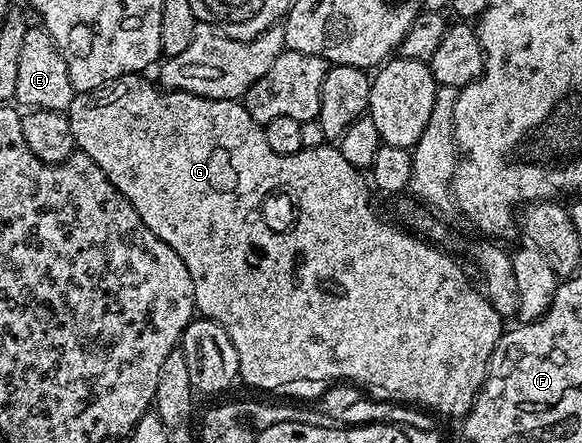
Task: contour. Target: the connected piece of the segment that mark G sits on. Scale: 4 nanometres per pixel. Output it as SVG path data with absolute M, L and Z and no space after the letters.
M126 74L123 78L102 86L97 96L76 96L65 113L71 121L76 147L89 155L97 168L101 168L109 181L127 197L129 204L133 204L145 228L149 228L149 232L169 244L169 248L173 248L173 252L181 256L185 268L189 268L195 293L195 309L202 317L211 318L221 324L225 332L229 332L229 340L233 340L233 348L237 348L239 378L259 390L283 390L286 386L291 386L295 394L302 392L303 382L354 384L368 391L426 408L439 416L448 414L456 420L466 418L479 395L479 389L483 387L493 348L505 329L504 319L493 308L486 293L479 291L478 294L471 287L466 272L445 251L439 250L443 248L402 225L394 226L379 218L371 203L373 190L364 171L347 163L345 156L341 156L334 145L309 147L298 150L295 154L278 154L273 152L273 148L269 148L263 126L253 120L242 101L233 98L202 98L184 90L166 90L162 85L154 81L151 83L143 77L147 76Z

